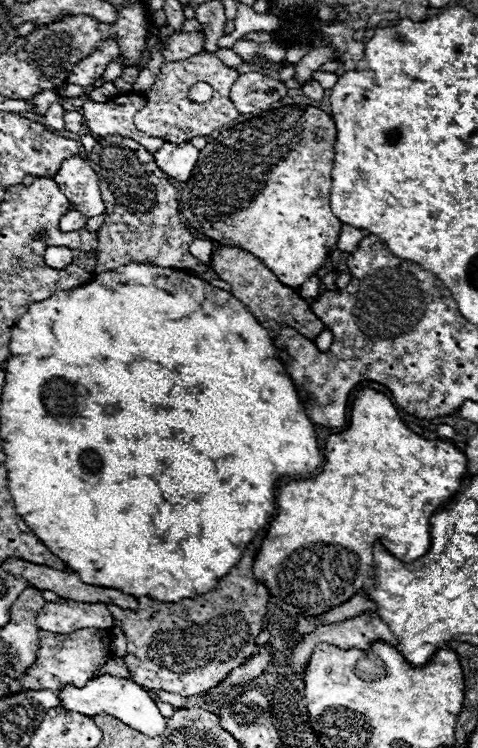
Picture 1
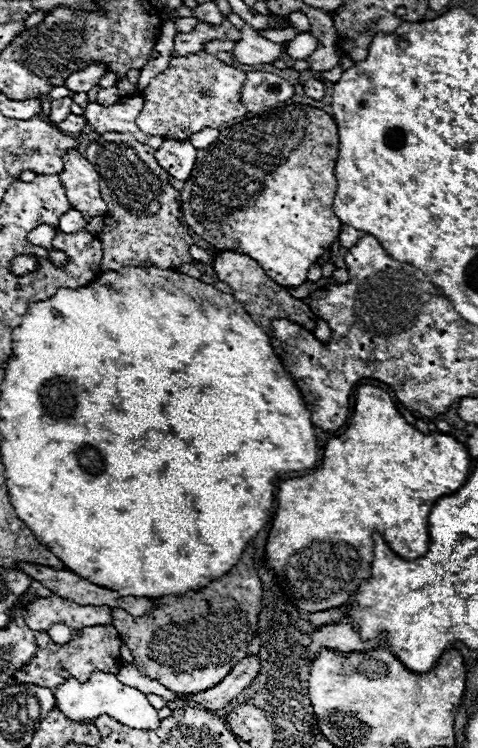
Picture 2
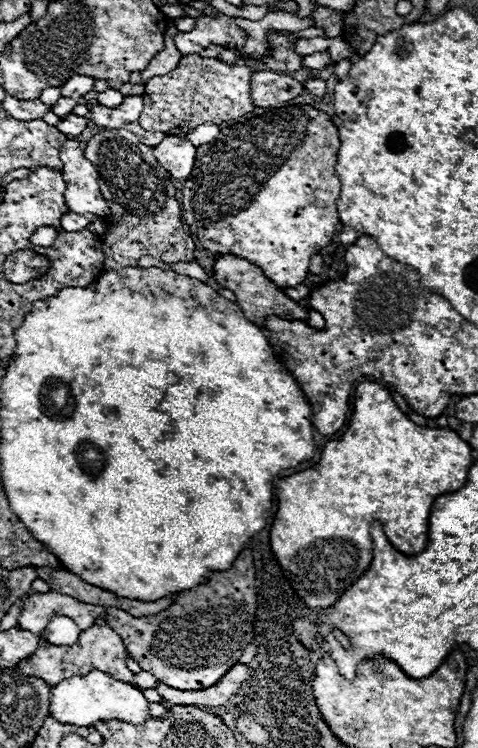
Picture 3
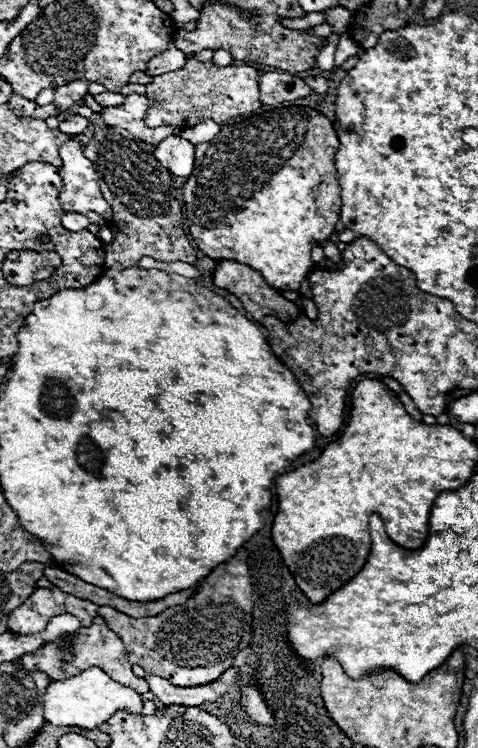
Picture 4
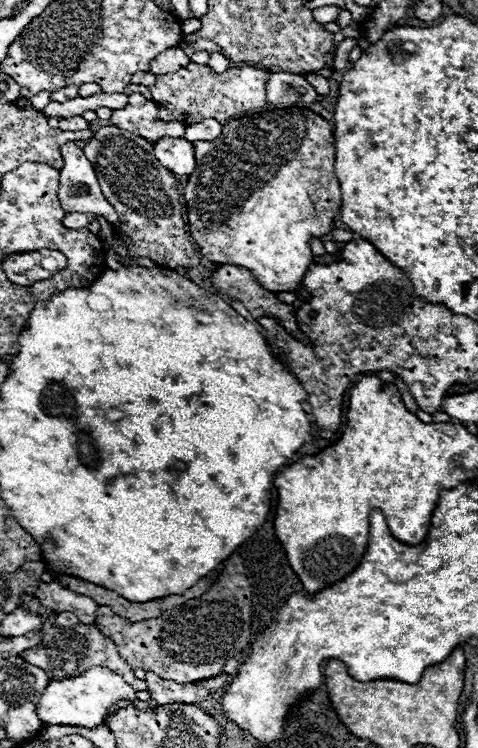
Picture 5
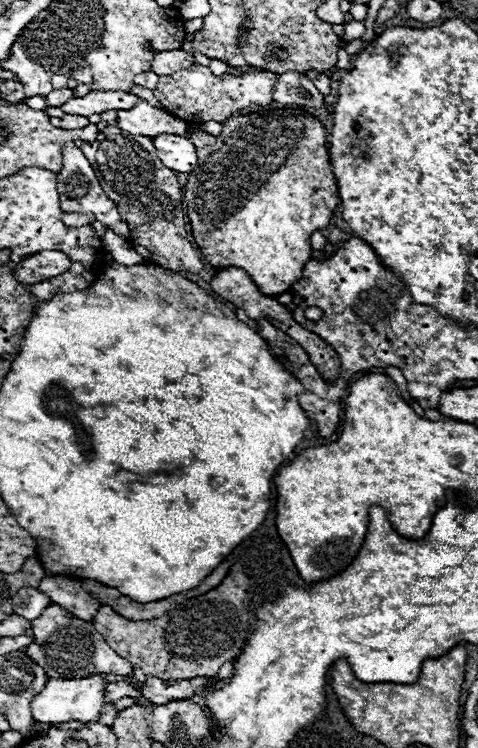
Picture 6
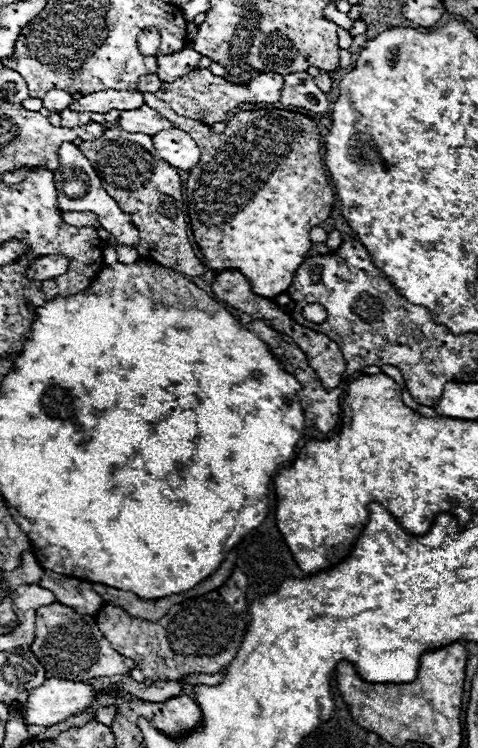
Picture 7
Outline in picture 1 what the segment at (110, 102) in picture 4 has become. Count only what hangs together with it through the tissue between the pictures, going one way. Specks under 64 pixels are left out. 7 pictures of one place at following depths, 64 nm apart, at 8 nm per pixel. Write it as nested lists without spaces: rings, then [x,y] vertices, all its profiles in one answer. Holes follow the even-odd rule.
[[[106,82],[106,84],[98,86],[98,88],[94,88],[94,90],[90,92],[90,98],[92,98],[92,100],[98,100],[98,102],[108,102],[108,100],[114,98],[116,94],[118,94],[118,90],[114,88],[114,84],[112,84],[112,82]]]

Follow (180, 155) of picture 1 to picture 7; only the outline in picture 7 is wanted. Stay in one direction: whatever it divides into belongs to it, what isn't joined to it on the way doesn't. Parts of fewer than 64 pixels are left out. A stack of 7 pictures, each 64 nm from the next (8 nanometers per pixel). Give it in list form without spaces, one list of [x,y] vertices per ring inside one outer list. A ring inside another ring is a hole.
[[[176,128],[164,130],[152,136],[152,140],[154,140],[156,154],[172,168],[192,170],[192,166],[198,164],[200,150],[184,130],[176,130]]]

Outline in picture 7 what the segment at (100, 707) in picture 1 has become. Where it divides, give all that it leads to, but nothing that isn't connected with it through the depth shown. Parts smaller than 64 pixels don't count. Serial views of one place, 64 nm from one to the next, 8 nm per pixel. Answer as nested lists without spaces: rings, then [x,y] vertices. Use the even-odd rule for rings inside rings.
[[[50,678],[34,688],[26,702],[24,722],[36,726],[52,726],[74,714],[86,712],[98,694],[92,684]]]

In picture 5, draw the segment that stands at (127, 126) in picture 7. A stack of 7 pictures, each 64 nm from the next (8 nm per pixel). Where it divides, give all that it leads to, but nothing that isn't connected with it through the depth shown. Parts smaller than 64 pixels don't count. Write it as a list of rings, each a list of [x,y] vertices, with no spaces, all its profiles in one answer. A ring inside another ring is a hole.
[[[130,94],[128,98],[128,108],[118,108],[112,110],[110,122],[122,130],[128,130],[130,134],[142,136],[148,142],[156,142],[164,136],[172,136],[172,138],[180,138],[184,136],[184,126],[178,122],[162,122],[162,120],[154,120],[156,116],[156,104],[148,98],[144,98],[142,94]]]

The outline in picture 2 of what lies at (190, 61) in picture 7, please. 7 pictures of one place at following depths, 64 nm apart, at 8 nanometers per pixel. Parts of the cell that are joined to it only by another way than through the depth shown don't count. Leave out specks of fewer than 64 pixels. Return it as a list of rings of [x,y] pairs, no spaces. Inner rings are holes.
[[[166,20],[160,28],[160,40],[156,42],[156,48],[152,50],[152,58],[148,60],[148,64],[140,70],[140,78],[136,82],[136,88],[142,92],[150,80],[154,76],[158,76],[164,68],[168,68],[170,60],[172,60],[172,48],[174,48],[174,36],[176,36],[176,28],[170,20]]]

